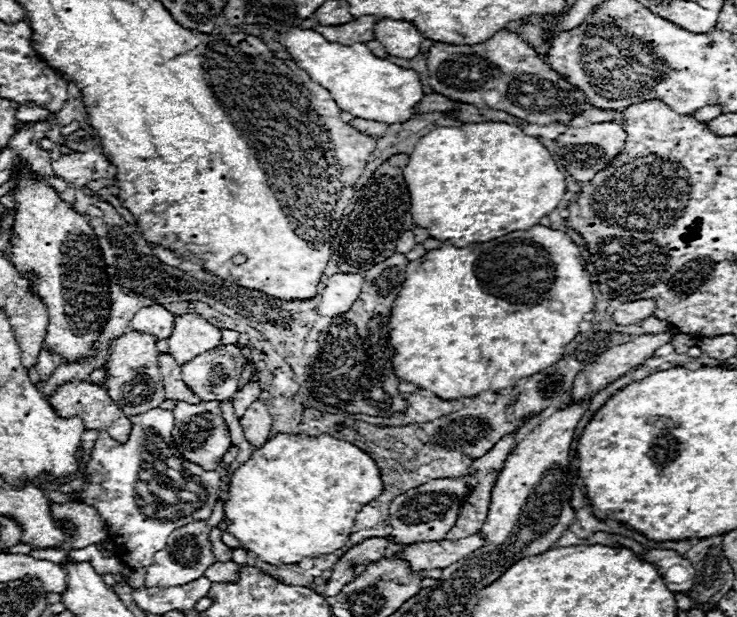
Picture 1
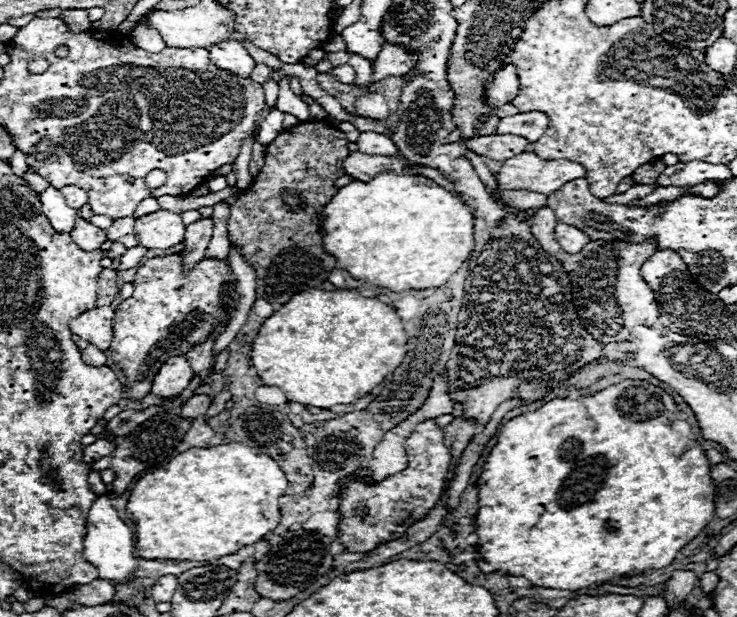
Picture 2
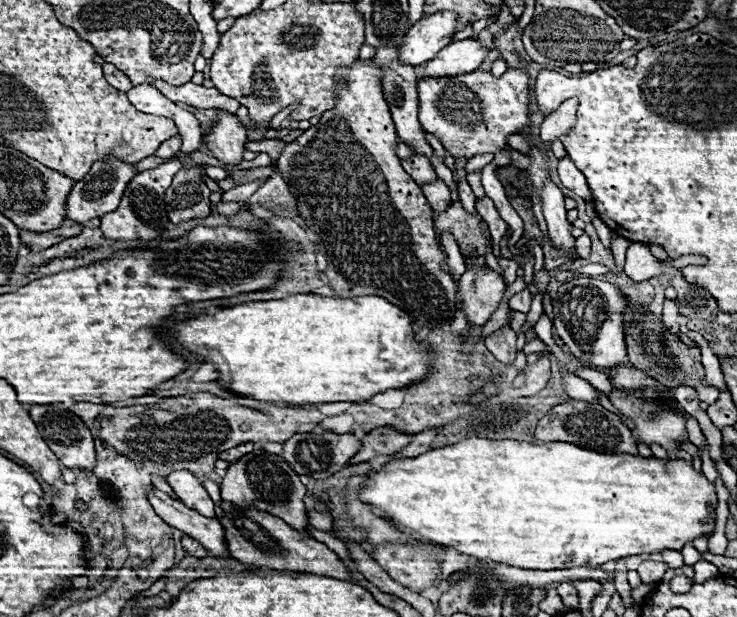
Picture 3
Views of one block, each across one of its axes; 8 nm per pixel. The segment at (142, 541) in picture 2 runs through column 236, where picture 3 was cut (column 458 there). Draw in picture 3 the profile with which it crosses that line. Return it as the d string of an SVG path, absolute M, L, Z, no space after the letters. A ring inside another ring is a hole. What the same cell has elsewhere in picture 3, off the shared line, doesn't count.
M466 438L458 444L444 446L438 450L430 450L426 454L420 454L418 458L404 458L404 460L392 460L382 470L372 472L366 476L362 488L360 488L360 500L366 504L374 504L380 510L386 512L390 522L402 524L406 528L412 528L420 536L424 536L432 544L440 546L454 546L458 552L474 556L478 560L488 562L502 562L508 566L518 566L526 570L562 570L562 568L574 568L577 566L598 566L608 560L620 560L628 556L640 556L640 554L660 554L664 550L682 550L684 544L694 542L700 536L710 536L716 524L716 506L718 496L716 488L702 472L698 472L690 462L676 458L676 460L660 460L656 456L644 458L640 454L606 454L606 452L590 452L586 448L580 448L576 444L566 442L544 442L542 446L532 442L518 442L518 440L484 440L484 438Z

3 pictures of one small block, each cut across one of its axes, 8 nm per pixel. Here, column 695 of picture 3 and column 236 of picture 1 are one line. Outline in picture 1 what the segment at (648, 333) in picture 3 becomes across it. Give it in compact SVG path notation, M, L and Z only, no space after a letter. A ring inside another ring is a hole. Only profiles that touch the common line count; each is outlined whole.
M220 344L218 348L212 348L210 352L198 354L194 360L182 364L182 378L186 380L188 388L196 392L202 400L218 400L226 402L242 384L242 366L246 358L234 344Z

